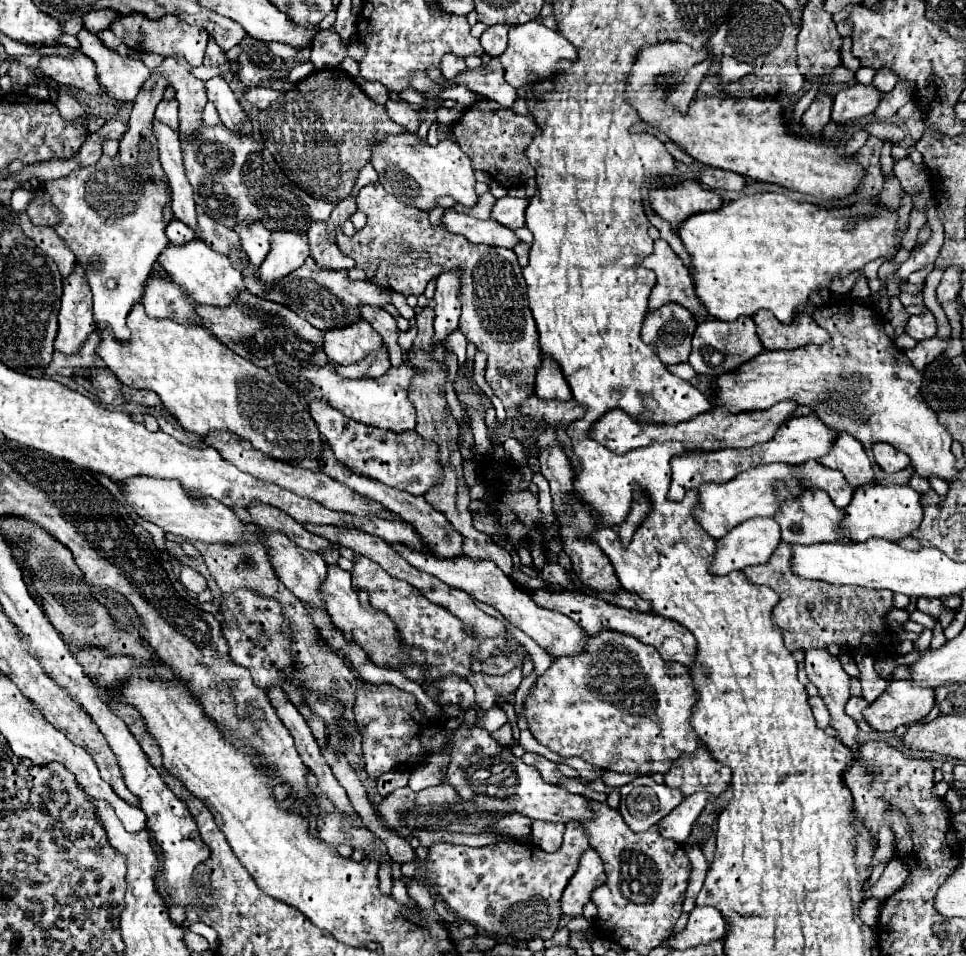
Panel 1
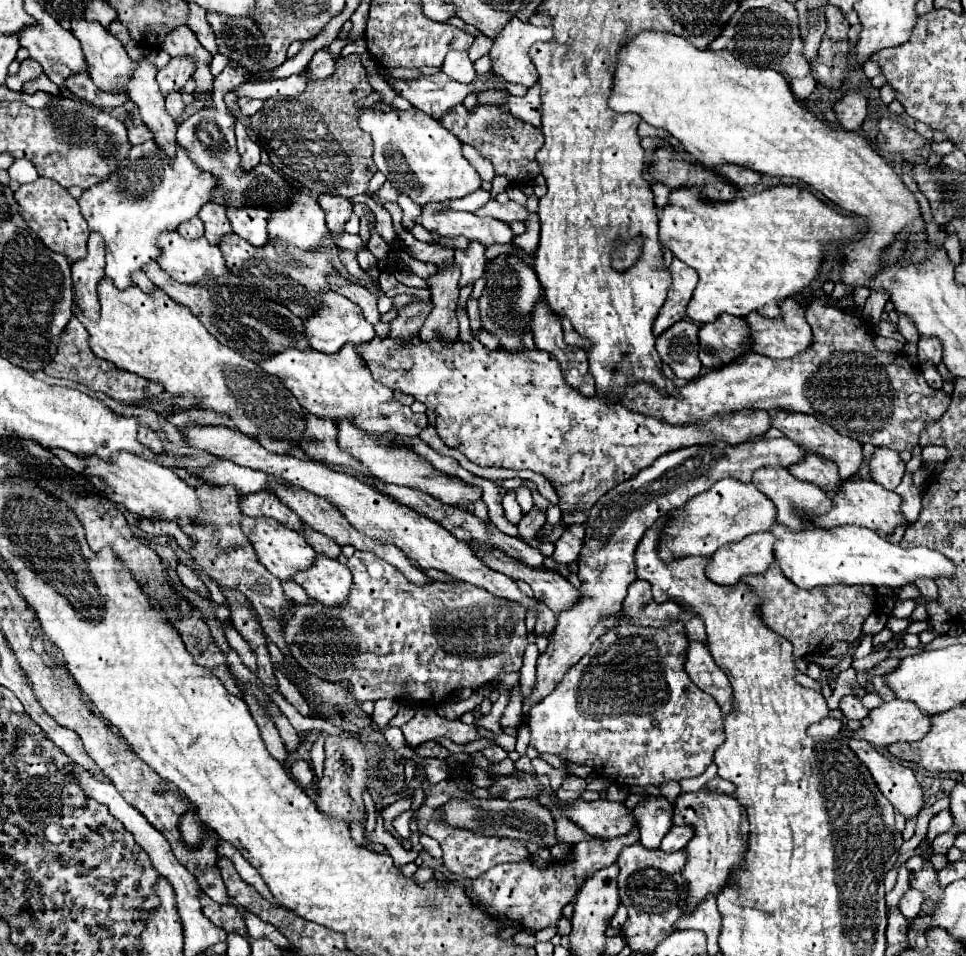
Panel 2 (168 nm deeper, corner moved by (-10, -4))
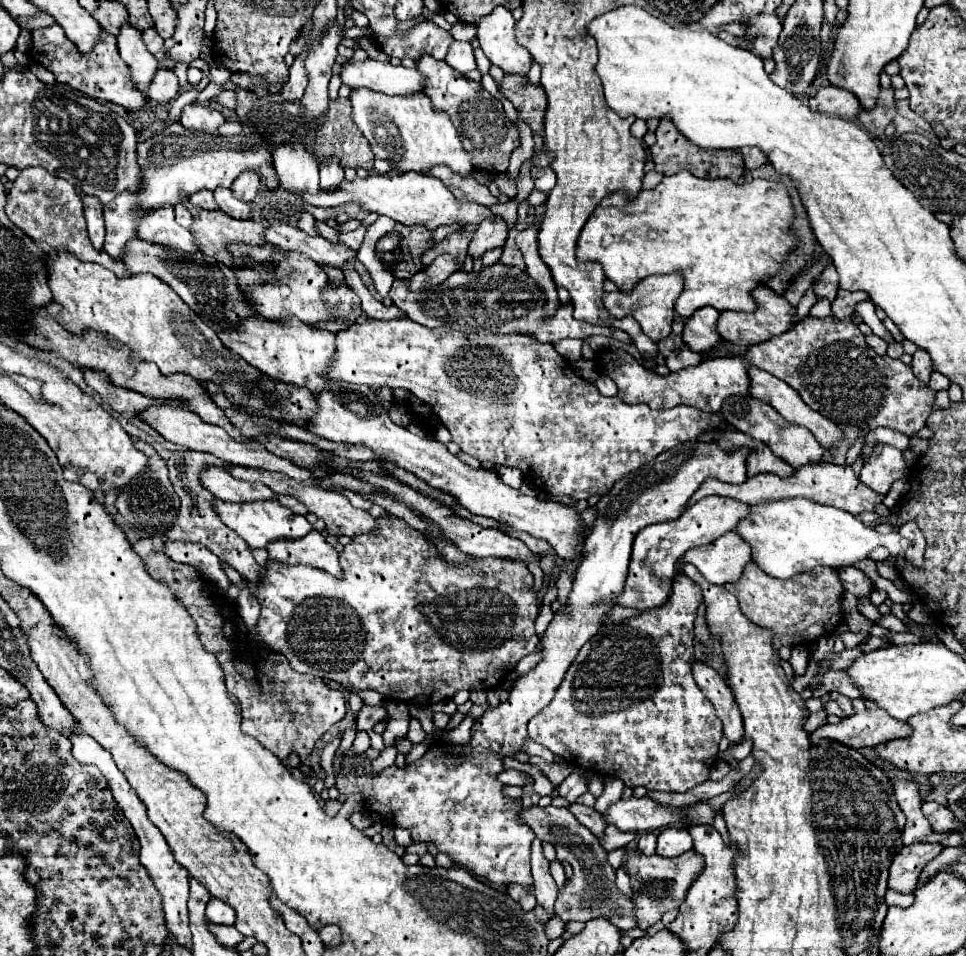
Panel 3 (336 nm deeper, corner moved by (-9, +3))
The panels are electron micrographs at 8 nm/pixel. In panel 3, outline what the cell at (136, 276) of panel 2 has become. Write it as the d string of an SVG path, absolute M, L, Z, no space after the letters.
M26 167L20 171L18 179L14 181L8 203L6 203L6 215L18 223L18 227L30 235L34 241L44 243L50 249L66 249L68 253L76 255L80 261L98 263L110 271L114 271L118 277L128 275L126 263L110 259L104 251L96 251L88 239L86 233L86 221L82 213L82 199L76 195L74 185L66 183L66 179L58 179L50 175L44 167Z

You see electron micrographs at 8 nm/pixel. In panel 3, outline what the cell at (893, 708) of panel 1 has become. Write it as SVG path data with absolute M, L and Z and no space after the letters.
M864 709L852 717L842 719L836 725L822 725L812 733L812 741L818 743L820 739L832 739L844 743L852 749L862 747L876 747L890 739L900 739L910 735L910 725L906 721L890 719L886 711L878 709Z

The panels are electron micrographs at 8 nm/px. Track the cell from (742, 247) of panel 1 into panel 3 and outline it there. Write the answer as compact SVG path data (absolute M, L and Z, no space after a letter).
M678 171L676 175L664 177L654 189L640 191L634 201L626 203L622 193L602 199L578 237L576 257L580 261L602 263L606 277L622 291L630 291L648 275L682 271L686 279L684 291L674 309L684 319L706 305L712 305L718 311L756 311L758 303L754 301L752 291L762 285L764 279L776 277L788 263L790 253L800 247L800 239L792 231L794 215L792 199L786 185L780 181L754 179L740 185L730 179L700 179L688 171Z

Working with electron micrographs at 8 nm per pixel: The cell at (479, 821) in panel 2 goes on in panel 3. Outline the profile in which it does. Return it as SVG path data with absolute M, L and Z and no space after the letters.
M532 805L530 809L520 807L518 819L522 819L522 823L530 825L530 829L536 833L536 837L540 841L548 841L556 847L556 861L568 861L574 867L574 877L570 881L566 881L566 887L558 893L556 907L554 907L556 915L564 923L570 923L570 921L584 923L594 917L608 917L620 931L636 927L634 905L630 899L626 899L618 893L618 889L614 885L616 871L606 861L606 851L602 849L598 839L586 827L582 827L582 823L578 823L574 819L574 815L570 815L568 809L558 809L552 805L548 805L548 807Z

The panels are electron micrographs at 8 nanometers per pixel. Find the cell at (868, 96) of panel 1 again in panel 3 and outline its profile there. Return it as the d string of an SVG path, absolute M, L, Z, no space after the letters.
M822 87L816 95L810 97L808 101L810 109L818 113L826 113L832 117L846 117L854 119L860 113L860 101L854 93L840 89L840 87Z

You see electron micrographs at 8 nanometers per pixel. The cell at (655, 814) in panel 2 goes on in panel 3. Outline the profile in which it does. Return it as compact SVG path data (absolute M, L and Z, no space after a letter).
M648 833L648 835L640 835L638 839L638 849L646 855L652 855L656 853L656 835L654 833Z

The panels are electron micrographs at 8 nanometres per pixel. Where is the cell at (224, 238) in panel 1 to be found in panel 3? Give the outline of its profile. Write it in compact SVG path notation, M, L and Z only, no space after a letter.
M208 189L194 193L194 195L190 197L190 203L192 203L194 207L200 207L200 209L212 209L212 211L218 209L218 203L214 201L212 191L208 191Z

